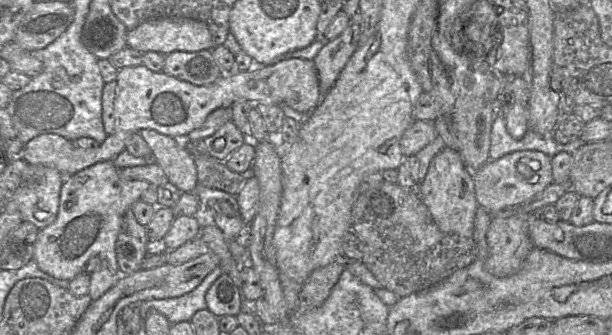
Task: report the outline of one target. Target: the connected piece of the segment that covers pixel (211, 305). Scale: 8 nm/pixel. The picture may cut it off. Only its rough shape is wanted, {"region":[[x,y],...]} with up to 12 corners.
{"region":[[222,273],[206,293],[216,317],[245,308],[240,288]]}

